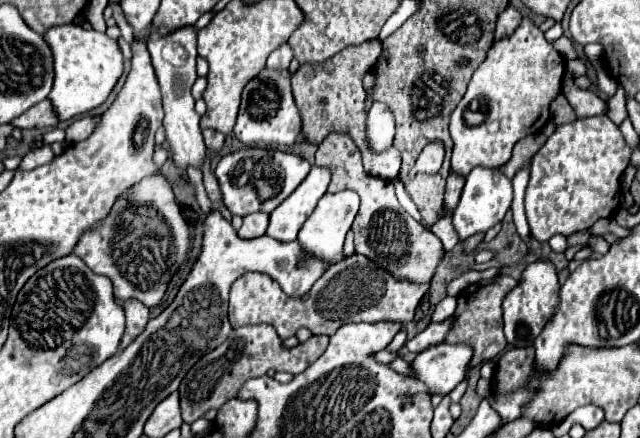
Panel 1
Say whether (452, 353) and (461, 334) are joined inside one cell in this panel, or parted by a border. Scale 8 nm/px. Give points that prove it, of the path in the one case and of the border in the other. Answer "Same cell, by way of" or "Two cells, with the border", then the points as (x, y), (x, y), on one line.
Two cells, with the border (446, 341), (449, 344), (468, 344), (474, 352), (467, 366), (463, 381), (459, 382), (457, 387), (453, 388), (448, 395)

